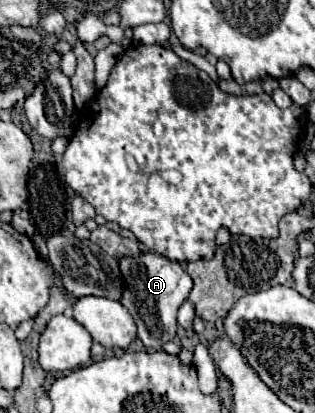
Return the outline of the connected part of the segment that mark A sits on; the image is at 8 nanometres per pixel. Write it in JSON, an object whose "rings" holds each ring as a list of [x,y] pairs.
{"rings":[[[140,253],[138,257],[122,257],[120,271],[126,283],[120,303],[130,311],[138,327],[138,339],[144,343],[148,351],[162,351],[162,345],[176,337],[178,329],[176,313],[192,289],[192,279],[180,267],[180,263],[170,261],[158,253]]]}

